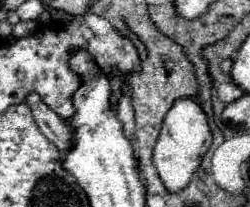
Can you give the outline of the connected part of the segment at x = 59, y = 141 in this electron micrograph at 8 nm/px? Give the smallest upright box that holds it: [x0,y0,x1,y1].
[25,92,71,152]

